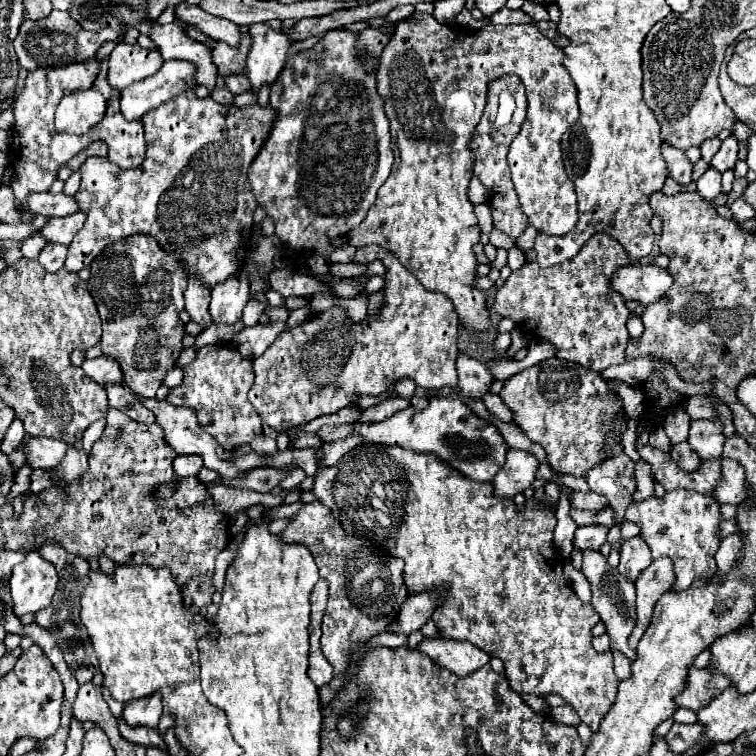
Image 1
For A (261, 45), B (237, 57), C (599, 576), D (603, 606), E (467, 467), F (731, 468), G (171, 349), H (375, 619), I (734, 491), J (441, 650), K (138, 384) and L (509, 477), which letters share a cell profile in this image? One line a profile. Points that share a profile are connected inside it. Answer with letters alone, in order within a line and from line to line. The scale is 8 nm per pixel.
A
B
C D
E
F I
G K
H
J
L

